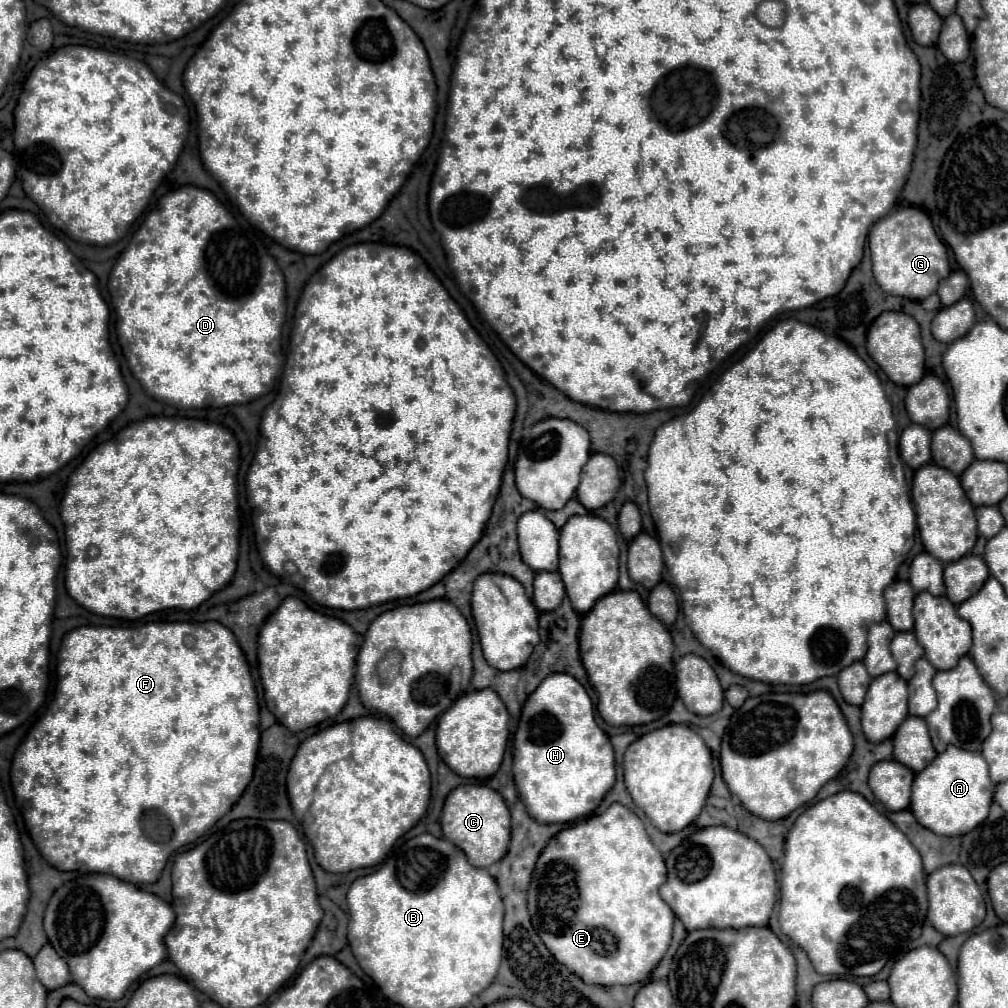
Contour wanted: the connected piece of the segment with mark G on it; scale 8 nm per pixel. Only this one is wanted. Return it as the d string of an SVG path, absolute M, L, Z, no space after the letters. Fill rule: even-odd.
M902 207L876 221L870 229L868 245L874 279L890 295L922 301L936 291L940 279L950 275L948 249L938 239L928 215L918 207Z

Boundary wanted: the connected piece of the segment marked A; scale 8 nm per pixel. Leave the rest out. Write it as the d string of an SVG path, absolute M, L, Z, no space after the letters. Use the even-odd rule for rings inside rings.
M948 745L948 749L944 753L938 753L924 771L916 773L916 781L912 783L910 811L920 825L924 825L926 829L930 829L936 835L950 837L950 835L964 835L964 833L972 831L976 825L980 825L988 817L990 803L992 803L992 781L988 777L988 763L984 761L984 757L980 753L964 751L954 745Z

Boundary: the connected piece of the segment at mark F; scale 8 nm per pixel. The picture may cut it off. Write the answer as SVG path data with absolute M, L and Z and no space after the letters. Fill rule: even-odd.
M218 621L148 623L140 627L76 627L62 639L56 673L58 683L54 699L50 701L44 717L18 747L10 769L16 801L24 803L22 813L26 829L30 831L40 855L60 871L108 873L128 883L156 883L168 857L176 849L194 843L206 829L226 815L252 779L260 741L260 711L246 657L238 647L234 633Z

